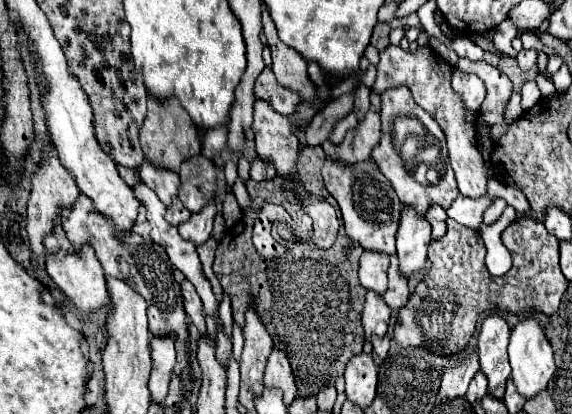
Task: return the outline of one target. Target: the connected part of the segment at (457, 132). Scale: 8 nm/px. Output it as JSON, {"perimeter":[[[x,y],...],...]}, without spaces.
{"perimeter":[[[389,45],[381,51],[381,61],[377,65],[377,79],[371,87],[373,93],[383,93],[397,85],[407,85],[413,93],[413,99],[435,117],[435,121],[443,127],[447,145],[449,145],[449,159],[451,167],[455,171],[455,179],[459,185],[459,193],[465,197],[483,197],[487,195],[487,167],[485,161],[477,149],[475,141],[475,115],[469,109],[463,109],[463,103],[459,97],[455,97],[455,91],[451,89],[451,73],[453,67],[445,63],[441,57],[435,57],[435,53],[427,55],[427,49],[417,49],[415,53],[403,51],[401,47]]]}

